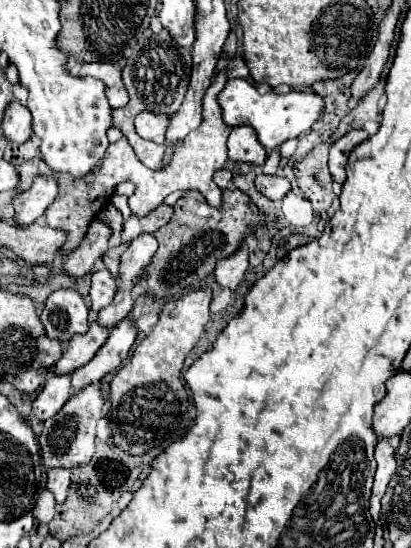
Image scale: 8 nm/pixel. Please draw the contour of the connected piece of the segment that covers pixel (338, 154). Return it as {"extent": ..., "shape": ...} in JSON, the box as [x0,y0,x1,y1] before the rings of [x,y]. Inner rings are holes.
{"extent":[330,129,368,183],"shape":[[[354,129],[350,133],[346,133],[342,139],[338,139],[332,147],[330,147],[330,173],[334,177],[334,181],[338,183],[344,183],[346,179],[346,161],[348,161],[348,155],[350,151],[360,145],[364,139],[368,139],[368,131],[364,129]]]}

